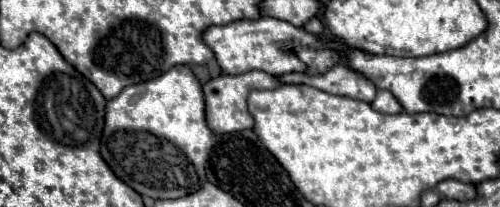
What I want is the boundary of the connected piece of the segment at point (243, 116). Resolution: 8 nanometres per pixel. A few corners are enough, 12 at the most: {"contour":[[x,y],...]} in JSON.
{"contour":[[265,71],[221,75],[203,85],[215,133],[253,127],[247,95],[283,83]]}

